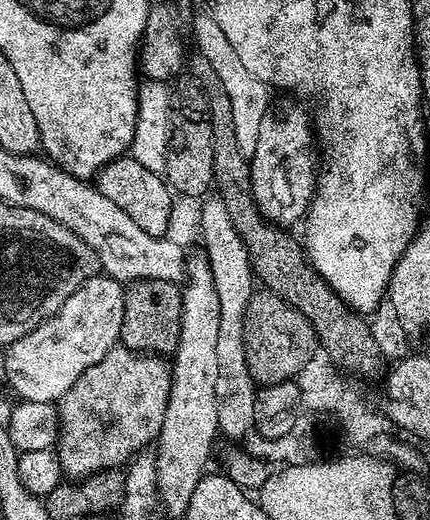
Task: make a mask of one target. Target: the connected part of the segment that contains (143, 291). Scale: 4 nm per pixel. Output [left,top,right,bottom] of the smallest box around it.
[119,282,182,355]

